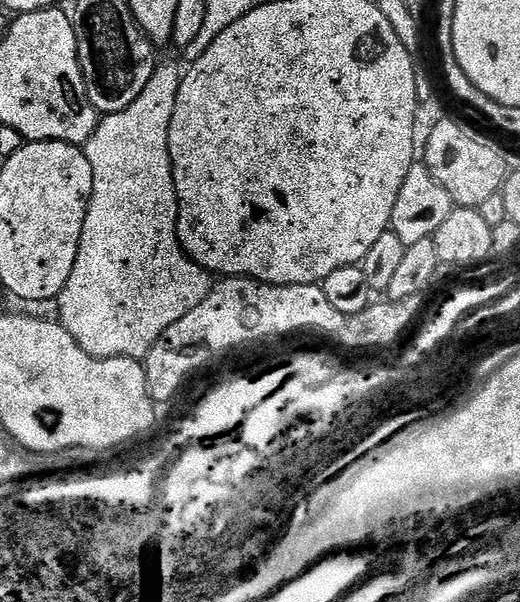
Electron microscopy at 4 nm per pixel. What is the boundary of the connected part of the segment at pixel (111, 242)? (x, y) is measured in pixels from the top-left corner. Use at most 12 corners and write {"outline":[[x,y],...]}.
{"outline":[[157,66],[82,147],[92,192],[58,322],[143,360],[213,276],[176,238]]}

